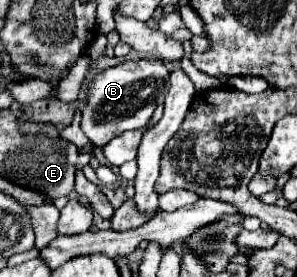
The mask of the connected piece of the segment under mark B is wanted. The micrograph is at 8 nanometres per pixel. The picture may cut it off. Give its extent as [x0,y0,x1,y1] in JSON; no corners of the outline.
[80,59,170,147]

